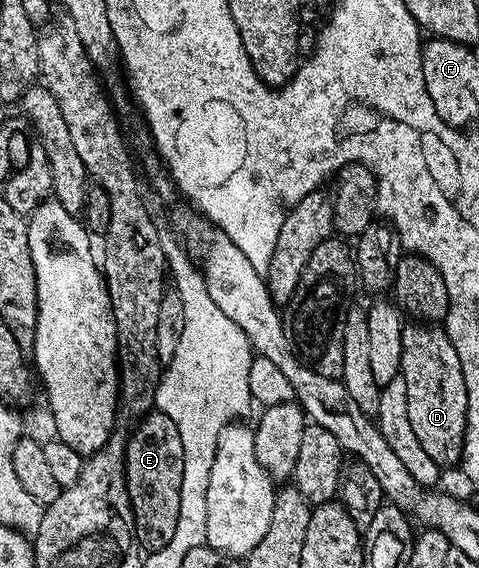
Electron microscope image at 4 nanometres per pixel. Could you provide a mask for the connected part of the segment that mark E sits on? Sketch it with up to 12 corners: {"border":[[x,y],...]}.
{"border":[[170,414],[139,417],[124,455],[136,539],[178,530],[184,451]]}

